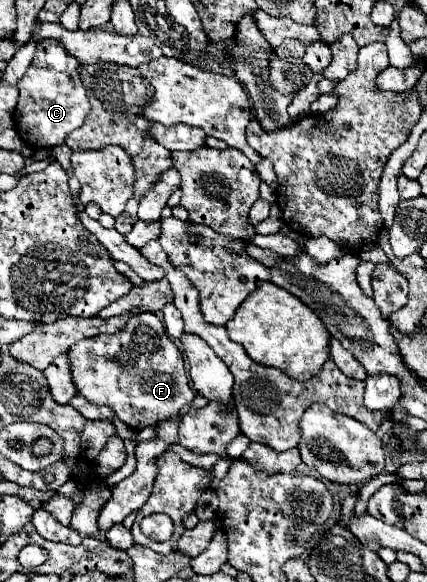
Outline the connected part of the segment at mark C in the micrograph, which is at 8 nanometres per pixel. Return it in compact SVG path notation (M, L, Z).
M42 40L36 46L34 60L28 66L26 76L20 78L18 92L16 128L30 148L52 148L64 144L68 134L80 128L90 112L88 96L78 76L78 62L56 40Z

